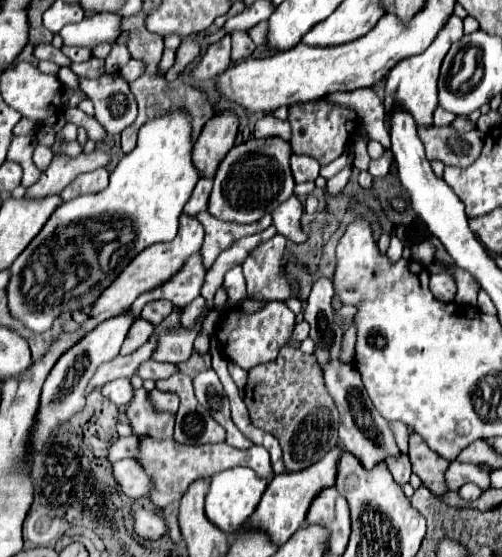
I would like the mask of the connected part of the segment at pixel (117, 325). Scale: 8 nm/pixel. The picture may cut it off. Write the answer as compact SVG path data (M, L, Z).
M129 310L119 314L117 318L105 320L101 326L91 330L81 342L77 342L77 346L67 350L67 354L57 360L57 364L53 366L53 370L47 376L45 386L43 386L45 390L41 396L37 426L35 426L33 438L31 438L33 452L39 452L39 448L45 444L45 440L51 436L51 430L55 430L61 422L69 420L73 414L77 414L85 406L85 386L87 386L89 378L95 374L97 366L113 360L119 354L119 348L129 332L129 326L133 324L133 320L135 320L135 316L129 314Z

